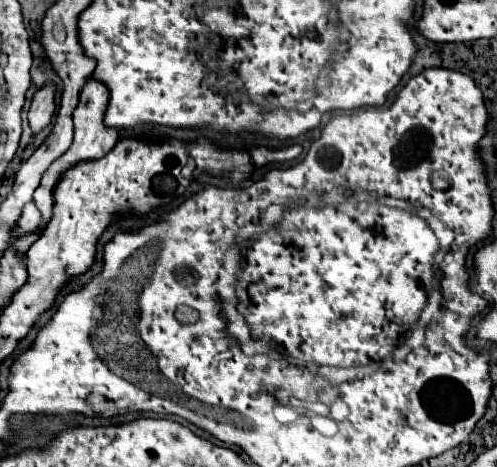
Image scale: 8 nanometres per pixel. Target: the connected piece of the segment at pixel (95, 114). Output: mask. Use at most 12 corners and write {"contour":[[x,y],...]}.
{"contour":[[89,77],[73,111],[75,139],[51,163],[35,205],[51,219],[53,187],[71,165],[107,155],[119,131],[105,125],[109,87]]}

